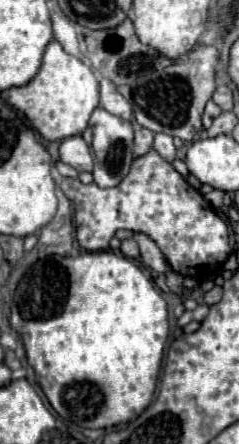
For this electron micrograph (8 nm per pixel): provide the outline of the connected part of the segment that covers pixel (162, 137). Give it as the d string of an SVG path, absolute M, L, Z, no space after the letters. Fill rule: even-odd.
M158 132L156 138L154 138L154 144L152 148L168 162L174 162L174 156L176 156L176 148L172 144L172 136L166 136L164 132Z

